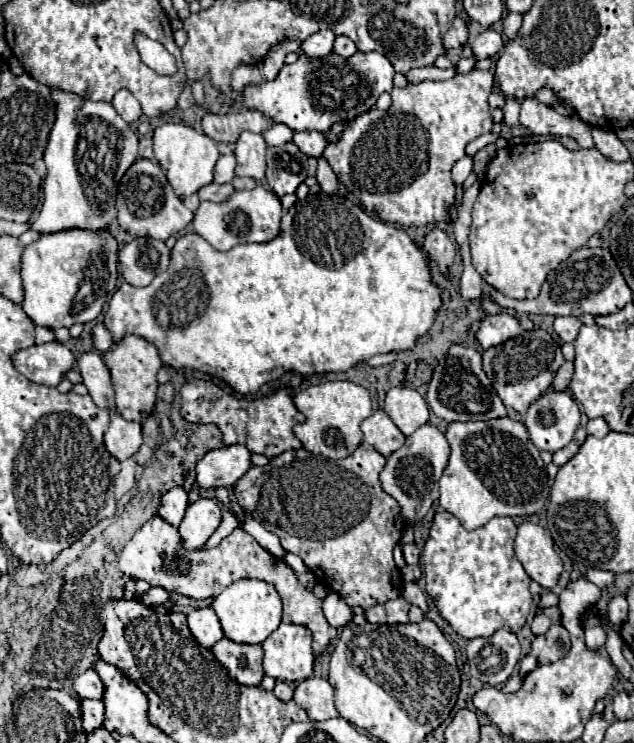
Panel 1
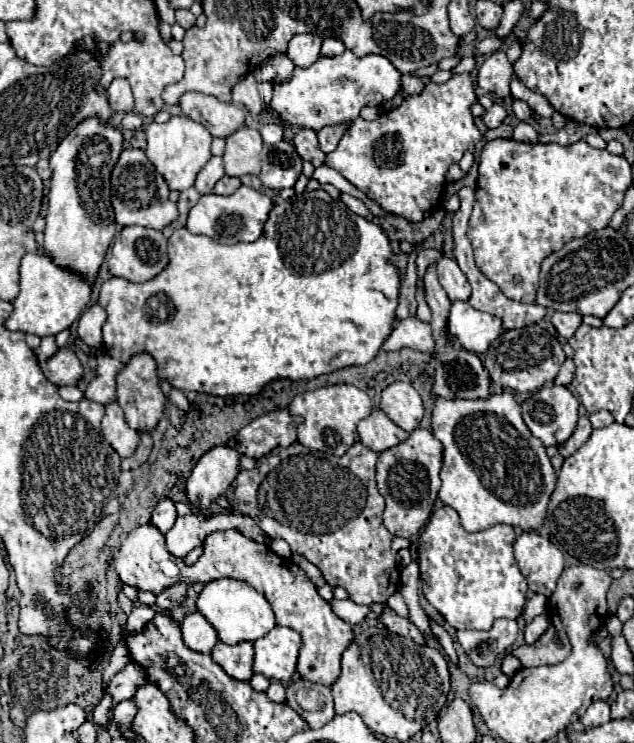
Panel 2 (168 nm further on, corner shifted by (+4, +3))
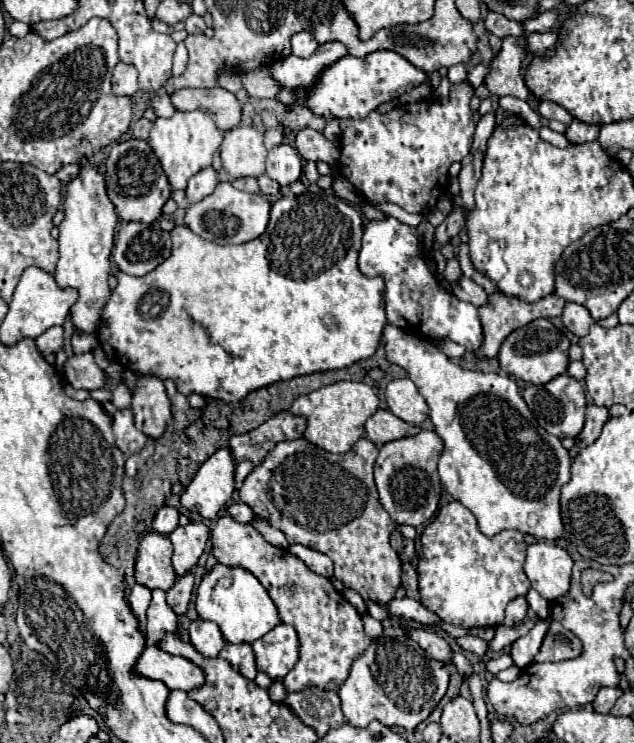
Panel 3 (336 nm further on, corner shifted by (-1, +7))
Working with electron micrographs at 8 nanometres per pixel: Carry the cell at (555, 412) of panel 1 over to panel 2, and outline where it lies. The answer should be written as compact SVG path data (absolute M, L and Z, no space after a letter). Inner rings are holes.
M542 386L538 392L530 394L524 402L522 402L522 414L524 414L524 422L530 428L530 432L542 440L544 446L560 446L562 442L566 442L572 432L576 430L576 420L578 420L578 400L574 398L574 394L566 388L566 386Z

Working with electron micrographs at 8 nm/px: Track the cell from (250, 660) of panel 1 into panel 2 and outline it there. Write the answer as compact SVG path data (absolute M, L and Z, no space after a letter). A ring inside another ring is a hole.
M218 642L210 654L228 676L236 680L250 680L252 678L252 662L254 662L254 648L250 642L240 642L236 646L228 646Z

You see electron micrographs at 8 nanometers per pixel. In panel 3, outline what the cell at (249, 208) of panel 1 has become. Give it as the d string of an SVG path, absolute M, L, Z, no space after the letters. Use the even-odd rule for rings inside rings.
M219 182L213 194L187 208L185 224L203 240L217 244L243 244L259 238L265 232L269 210L271 204L261 194L247 194L243 190L233 188L229 182Z

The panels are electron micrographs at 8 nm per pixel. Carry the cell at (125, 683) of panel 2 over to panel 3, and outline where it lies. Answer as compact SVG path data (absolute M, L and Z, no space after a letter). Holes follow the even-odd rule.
M147 646L133 666L133 674L149 680L161 680L171 690L191 690L203 684L201 668L187 658L167 654L157 646Z

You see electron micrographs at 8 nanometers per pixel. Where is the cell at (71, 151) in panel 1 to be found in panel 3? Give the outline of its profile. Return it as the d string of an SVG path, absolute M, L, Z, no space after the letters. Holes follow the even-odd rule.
M89 158L79 162L79 174L67 182L63 200L63 222L59 224L59 262L55 268L55 280L61 288L77 288L79 300L71 308L73 324L83 332L95 332L101 318L101 308L109 300L109 270L111 270L111 248L117 228L115 206L107 196L105 174Z

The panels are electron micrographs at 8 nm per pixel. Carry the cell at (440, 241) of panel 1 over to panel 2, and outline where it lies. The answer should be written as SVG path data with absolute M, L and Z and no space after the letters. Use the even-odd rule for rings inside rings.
M442 256L438 262L438 278L442 288L446 290L450 300L468 300L472 294L472 288L464 276L464 272L460 270L460 266L456 264L456 260Z

